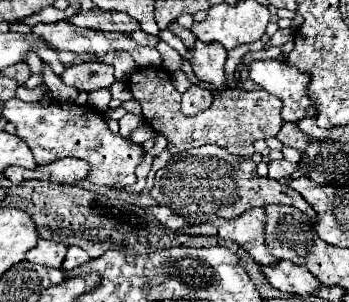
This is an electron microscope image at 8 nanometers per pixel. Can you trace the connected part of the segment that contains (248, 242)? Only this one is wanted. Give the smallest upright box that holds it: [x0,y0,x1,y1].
[193,208,277,264]

